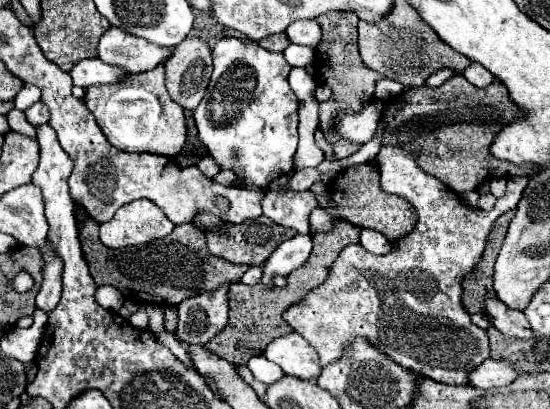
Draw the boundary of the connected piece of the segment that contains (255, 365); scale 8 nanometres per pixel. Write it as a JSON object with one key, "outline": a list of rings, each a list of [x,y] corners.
{"outline":[[[263,355],[253,357],[253,359],[247,363],[247,367],[249,367],[251,373],[255,375],[255,379],[259,379],[259,381],[265,383],[265,385],[271,385],[271,383],[275,383],[275,381],[279,381],[279,379],[285,377],[283,369],[279,369],[279,365],[271,363],[271,361],[269,361],[267,357],[263,357]]]}

